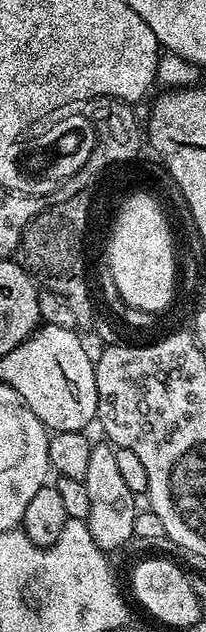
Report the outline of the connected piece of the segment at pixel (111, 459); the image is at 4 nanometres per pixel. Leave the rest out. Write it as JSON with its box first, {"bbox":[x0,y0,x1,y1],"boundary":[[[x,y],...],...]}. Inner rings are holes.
{"bbox":[84,444,139,551],"boundary":[[[94,444],[84,483],[89,500],[87,524],[91,539],[103,551],[110,551],[109,549],[119,548],[124,541],[134,540],[133,524],[135,515],[139,512],[139,501],[119,475],[118,461],[115,460],[116,448],[112,444],[104,444]]]}

